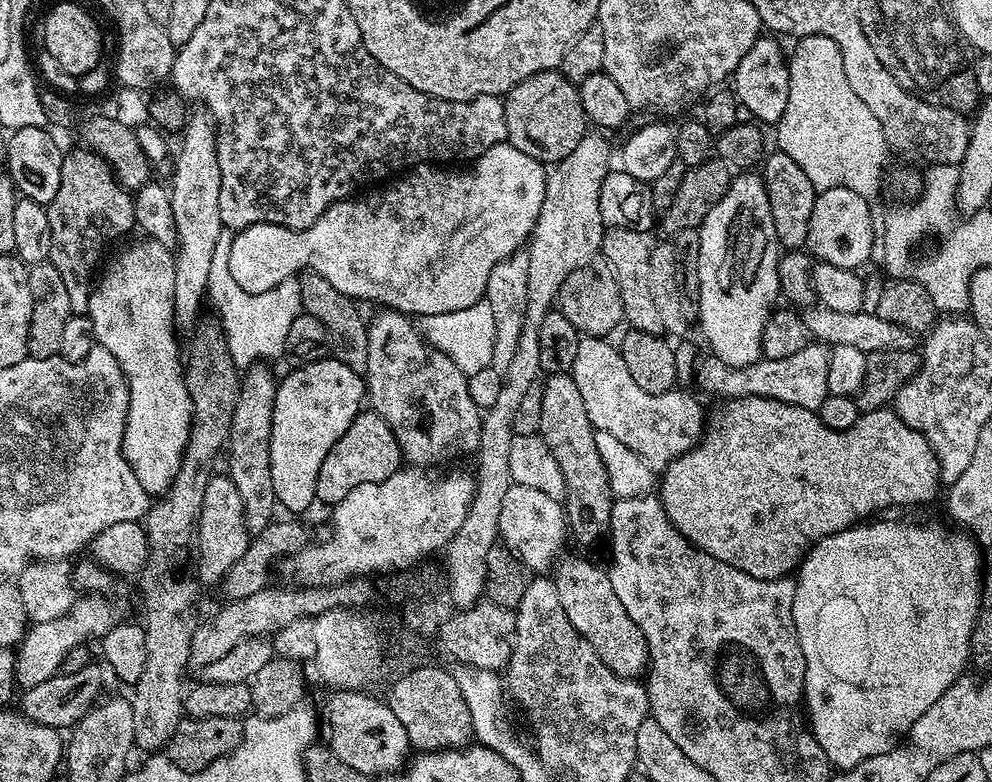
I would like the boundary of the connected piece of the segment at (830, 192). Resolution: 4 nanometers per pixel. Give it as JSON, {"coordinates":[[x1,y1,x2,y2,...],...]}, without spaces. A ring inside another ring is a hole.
{"coordinates":[[825,188,814,202,814,214,810,214,807,251,817,261,830,266,842,266,853,270,863,269,863,264,872,256,872,243,877,243,878,234,872,228,872,204,869,197,854,194,845,188]]}

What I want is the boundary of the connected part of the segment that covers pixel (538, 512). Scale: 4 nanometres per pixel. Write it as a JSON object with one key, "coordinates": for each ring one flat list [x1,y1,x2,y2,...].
{"coordinates":[[513,483,506,490,506,498,502,498,498,530,504,547,509,548,532,574,547,573,565,551,564,539,569,539,570,536,568,517,561,501,549,498,534,486]]}

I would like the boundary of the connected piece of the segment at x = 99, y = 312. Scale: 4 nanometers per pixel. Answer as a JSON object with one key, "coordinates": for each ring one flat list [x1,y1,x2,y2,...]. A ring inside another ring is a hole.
{"coordinates":[[147,238,139,239,140,240,134,241,125,252,118,253,116,261,105,270,104,277,102,277,101,280,99,277,99,279,95,281,86,314,92,320,97,345,106,350,110,350,110,354,114,354,114,358,118,362,118,366,122,370,122,374,128,383,128,413,124,419,124,441,122,442,122,450,124,451,126,462,130,462,130,466,134,470,138,482,142,482,142,490,146,490,149,497,160,498,163,497,164,493,171,487,174,474,178,474,178,470,180,469,182,454,186,450,186,442,190,438,192,403,188,397,186,368,182,363,182,344,180,348,179,342,176,341,176,335,178,335,176,315,174,314,174,266,176,265,176,257,173,249,162,246,162,242,154,242]]}

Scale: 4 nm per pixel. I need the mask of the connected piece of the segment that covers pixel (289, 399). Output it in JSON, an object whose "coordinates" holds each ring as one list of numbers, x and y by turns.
{"coordinates":[[335,358,302,364,291,370,293,372,285,380,283,377,276,386,270,430,270,479,274,482,277,505,288,511,285,513,296,514,292,512,304,512,311,504,317,503,318,470,322,470,322,461,326,454,330,454,334,442,350,430,350,422,354,422,356,415,362,411,366,400,366,380,361,373,350,370,350,366]]}

